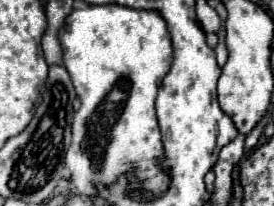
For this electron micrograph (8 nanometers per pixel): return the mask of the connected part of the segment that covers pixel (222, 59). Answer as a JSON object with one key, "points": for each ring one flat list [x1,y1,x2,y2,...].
{"points":[[220,29,216,35,218,35,219,39,218,44,215,48,216,59,218,65,220,67,223,67,228,59,228,51,225,45,225,30]]}

